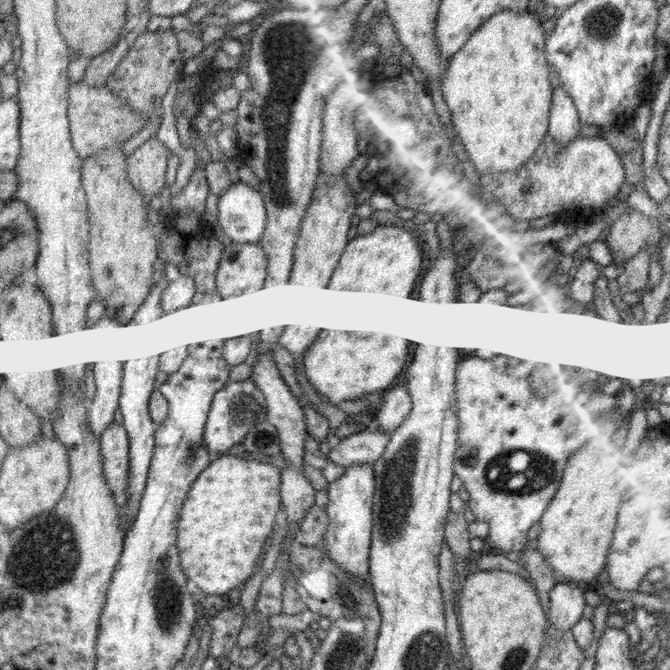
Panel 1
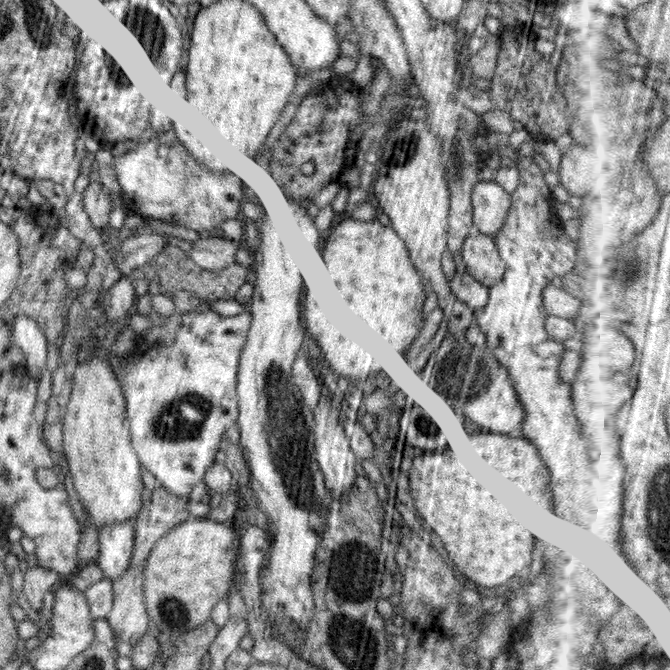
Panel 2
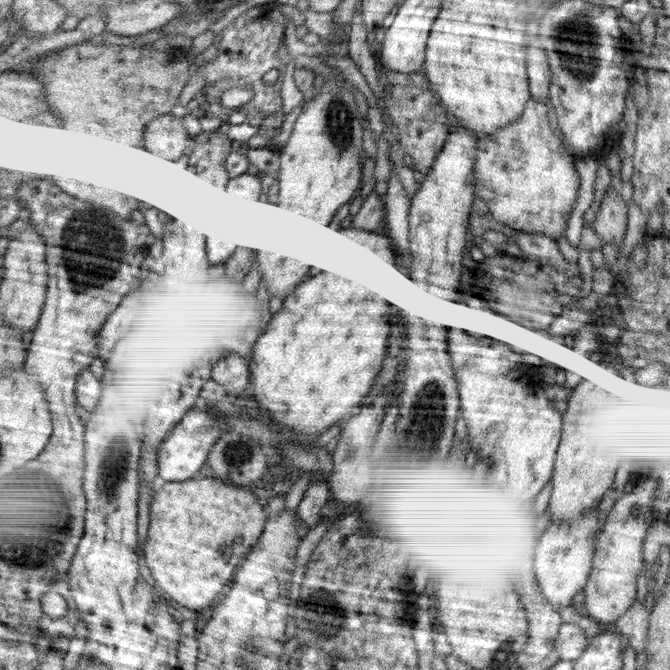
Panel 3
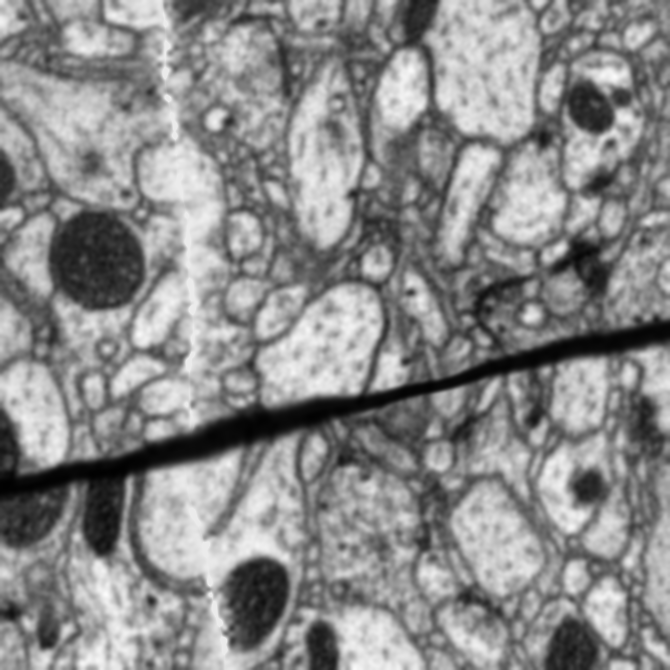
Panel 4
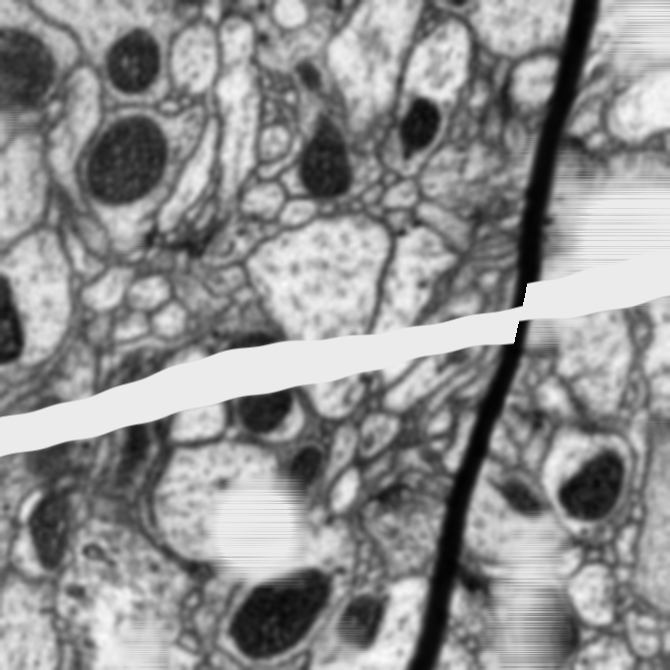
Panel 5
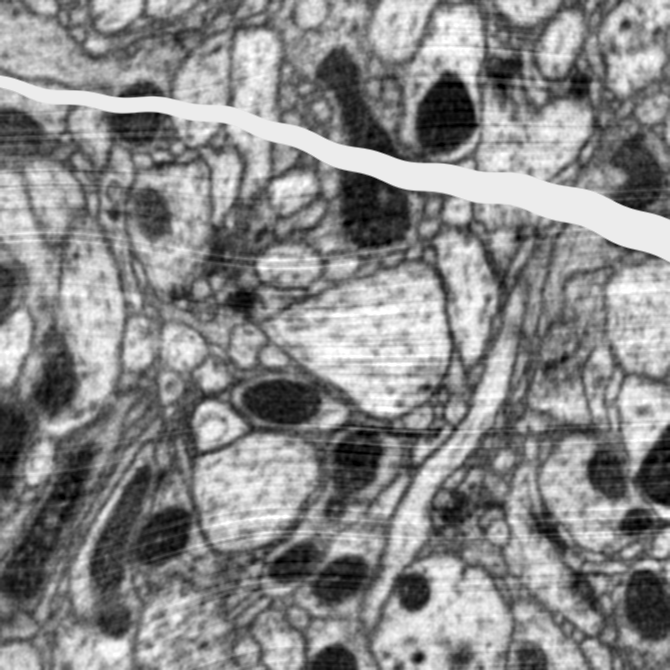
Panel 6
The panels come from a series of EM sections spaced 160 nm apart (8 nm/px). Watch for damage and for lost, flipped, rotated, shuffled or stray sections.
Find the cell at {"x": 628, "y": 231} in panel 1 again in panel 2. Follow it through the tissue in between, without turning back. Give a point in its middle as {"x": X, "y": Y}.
{"x": 97, "y": 204}

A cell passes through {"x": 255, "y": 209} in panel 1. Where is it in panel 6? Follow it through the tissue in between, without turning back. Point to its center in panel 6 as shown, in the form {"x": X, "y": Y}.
{"x": 293, "y": 191}

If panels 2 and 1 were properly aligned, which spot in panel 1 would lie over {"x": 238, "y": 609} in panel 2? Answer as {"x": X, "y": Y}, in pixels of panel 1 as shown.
{"x": 453, "y": 653}

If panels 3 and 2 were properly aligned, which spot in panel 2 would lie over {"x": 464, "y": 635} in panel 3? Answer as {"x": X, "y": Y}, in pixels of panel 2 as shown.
{"x": 205, "y": 577}

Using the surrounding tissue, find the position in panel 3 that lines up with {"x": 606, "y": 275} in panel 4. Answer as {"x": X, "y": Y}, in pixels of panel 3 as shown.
{"x": 608, "y": 260}

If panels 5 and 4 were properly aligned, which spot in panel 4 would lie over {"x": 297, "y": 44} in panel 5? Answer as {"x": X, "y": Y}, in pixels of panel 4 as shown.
{"x": 252, "y": 115}

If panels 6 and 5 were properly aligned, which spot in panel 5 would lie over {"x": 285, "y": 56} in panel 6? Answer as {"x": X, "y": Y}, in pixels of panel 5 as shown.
{"x": 262, "y": 41}

